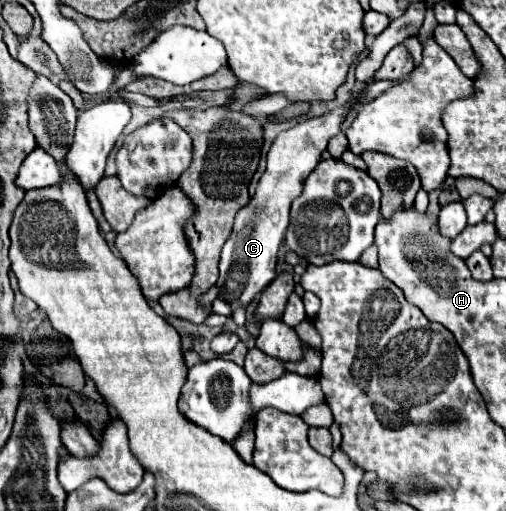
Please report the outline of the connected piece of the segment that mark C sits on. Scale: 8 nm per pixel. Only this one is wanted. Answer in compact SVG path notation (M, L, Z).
M362 93L352 97L346 105L336 107L320 117L300 121L274 139L268 151L268 167L260 177L258 189L248 205L244 205L236 213L232 233L224 243L220 257L220 277L216 283L220 291L218 297L224 299L232 309L246 307L276 277L276 251L286 235L290 205L302 193L306 177L320 163L320 155L326 149L328 141L340 133L340 125L344 123L346 115L360 99L360 95Z

